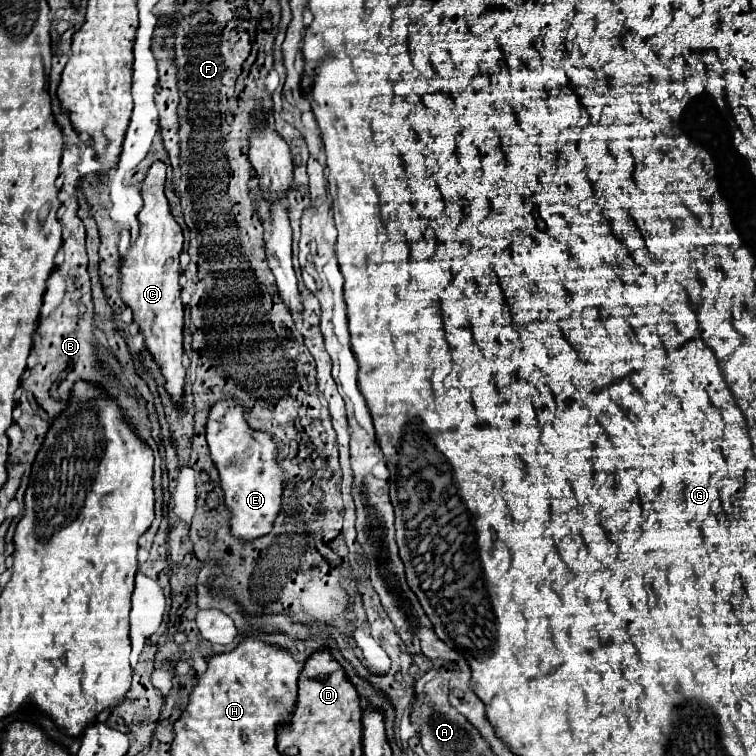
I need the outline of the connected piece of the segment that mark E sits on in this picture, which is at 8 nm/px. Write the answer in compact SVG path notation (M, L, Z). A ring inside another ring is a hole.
M223 399L209 411L207 443L221 475L225 503L231 509L231 533L245 541L269 533L277 513L281 511L283 489L283 473L275 463L277 447L273 445L273 439L247 425L243 409L235 399Z

